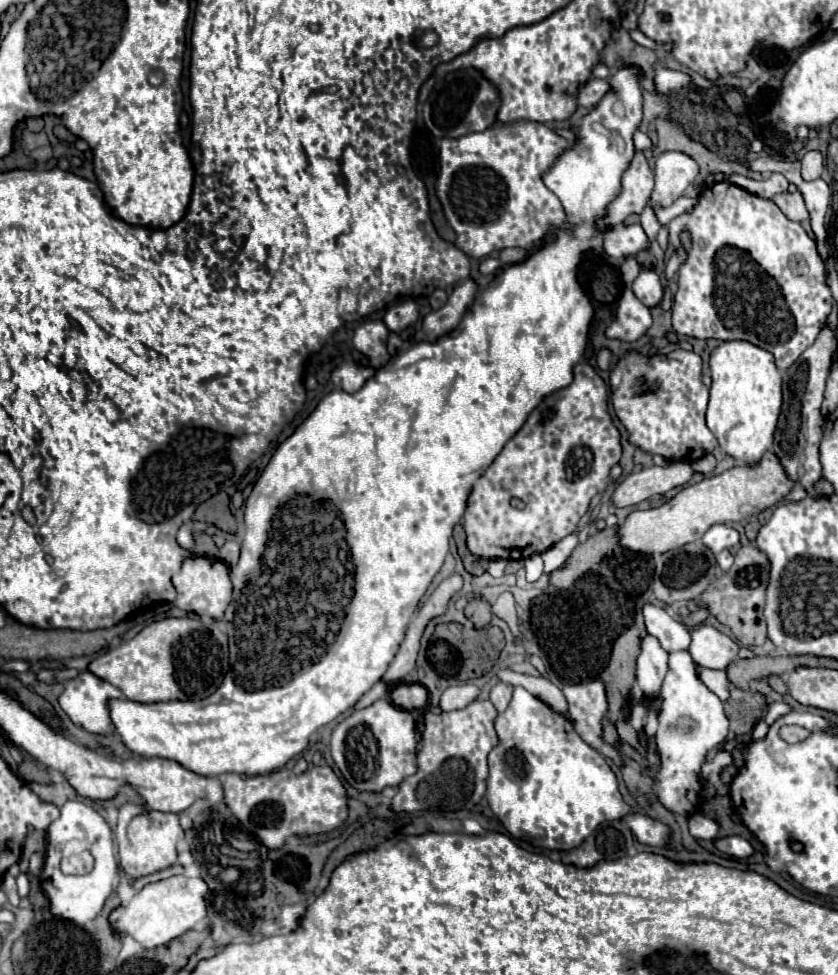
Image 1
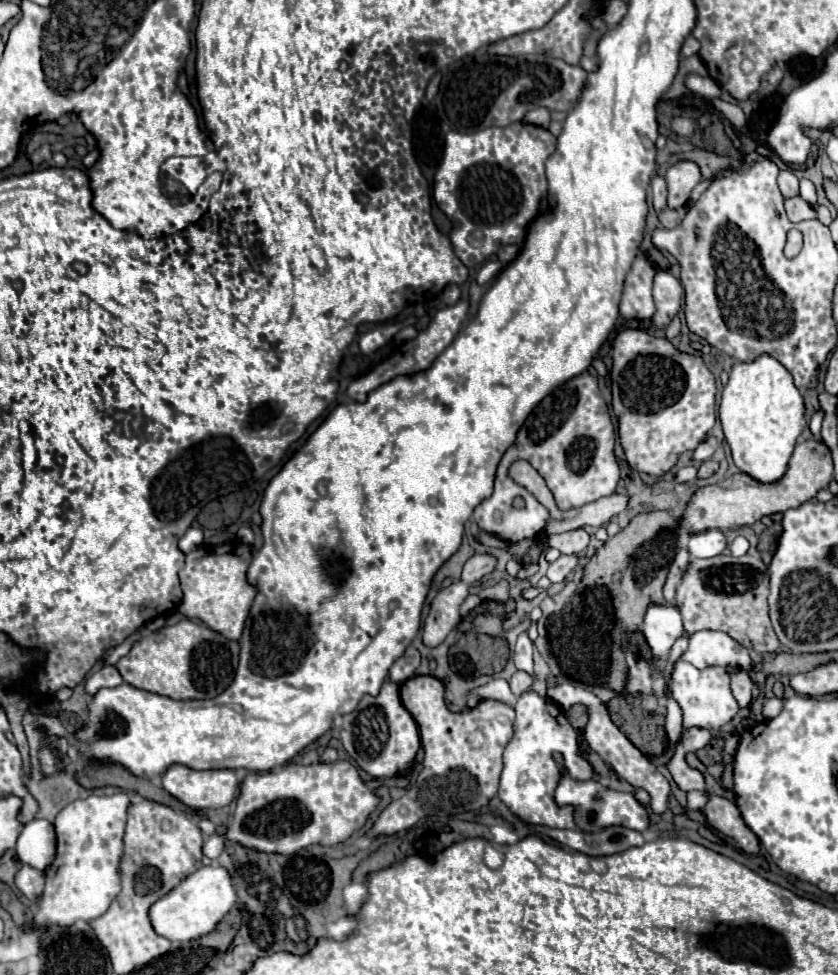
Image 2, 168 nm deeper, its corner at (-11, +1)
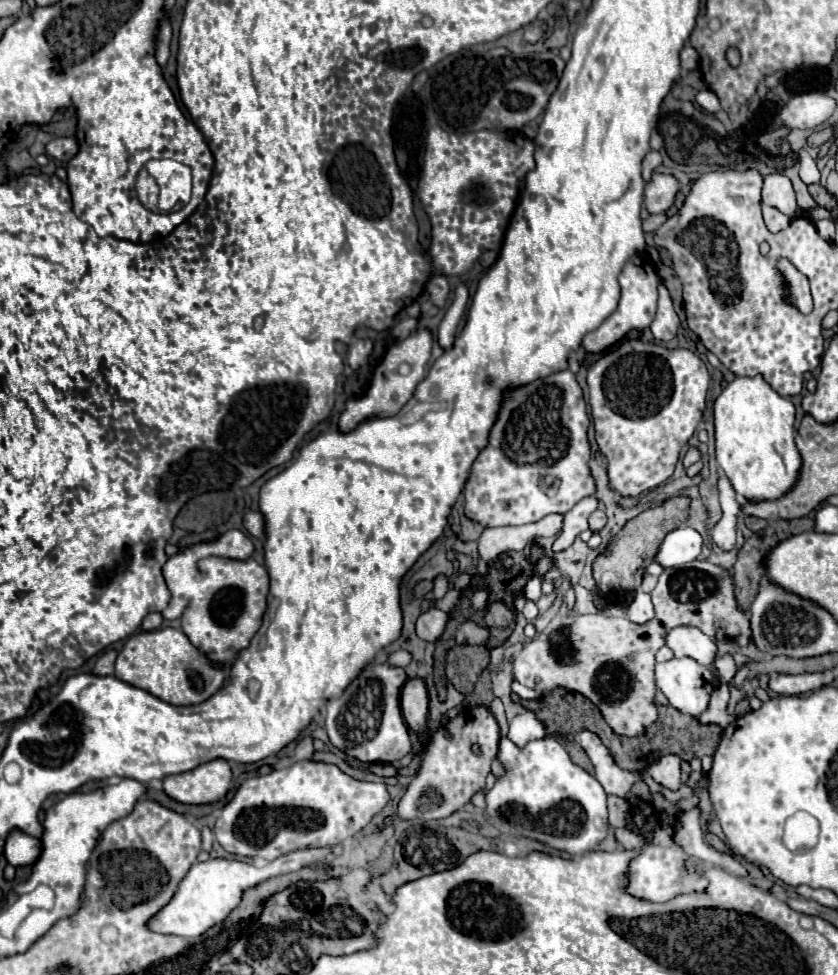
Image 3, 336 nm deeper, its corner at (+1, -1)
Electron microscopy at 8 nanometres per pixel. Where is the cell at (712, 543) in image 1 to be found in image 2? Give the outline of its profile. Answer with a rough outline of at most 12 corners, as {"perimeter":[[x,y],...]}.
{"perimeter":[[720,530],[692,534],[692,558],[712,558],[728,548]]}

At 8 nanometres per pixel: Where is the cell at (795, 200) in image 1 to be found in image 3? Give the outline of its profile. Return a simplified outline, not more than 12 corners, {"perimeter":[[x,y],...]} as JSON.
{"perimeter":[[762,206],[766,228],[776,234],[792,220],[776,208]]}

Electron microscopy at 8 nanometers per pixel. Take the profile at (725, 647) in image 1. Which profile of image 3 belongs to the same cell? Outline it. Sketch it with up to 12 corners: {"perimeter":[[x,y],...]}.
{"perimeter":[[694,626],[666,634],[676,658],[704,666],[716,660],[714,640]]}

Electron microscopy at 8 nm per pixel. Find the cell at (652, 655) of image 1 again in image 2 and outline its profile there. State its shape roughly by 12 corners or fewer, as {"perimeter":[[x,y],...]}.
{"perimeter":[[650,604],[642,634],[652,654],[668,660],[684,634],[672,606]]}

